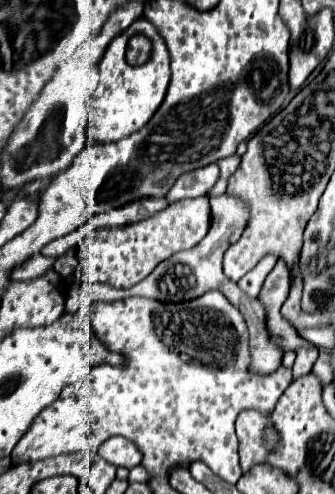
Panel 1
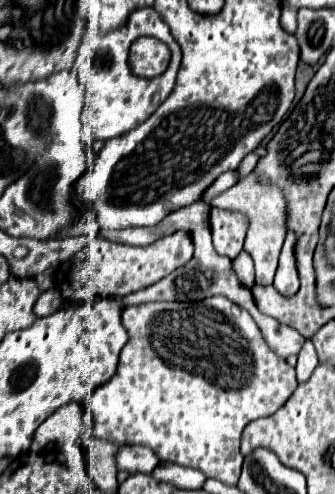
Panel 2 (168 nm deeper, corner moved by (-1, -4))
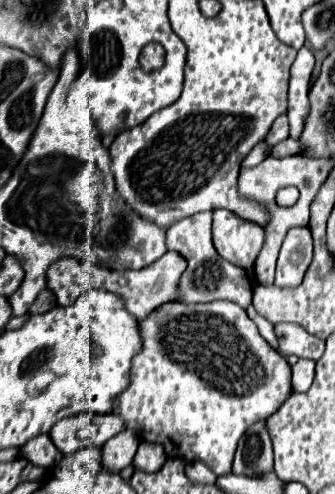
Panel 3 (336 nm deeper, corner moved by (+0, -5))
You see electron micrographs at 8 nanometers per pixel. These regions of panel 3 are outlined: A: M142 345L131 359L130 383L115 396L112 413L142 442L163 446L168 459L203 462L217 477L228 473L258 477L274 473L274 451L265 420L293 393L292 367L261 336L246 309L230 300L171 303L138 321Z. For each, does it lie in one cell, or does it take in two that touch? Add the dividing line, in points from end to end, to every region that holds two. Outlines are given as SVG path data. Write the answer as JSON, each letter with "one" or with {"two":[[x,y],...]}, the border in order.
{"A":{"two":[[264,421],[256,421],[238,439],[235,453],[231,460],[232,472]]}}

